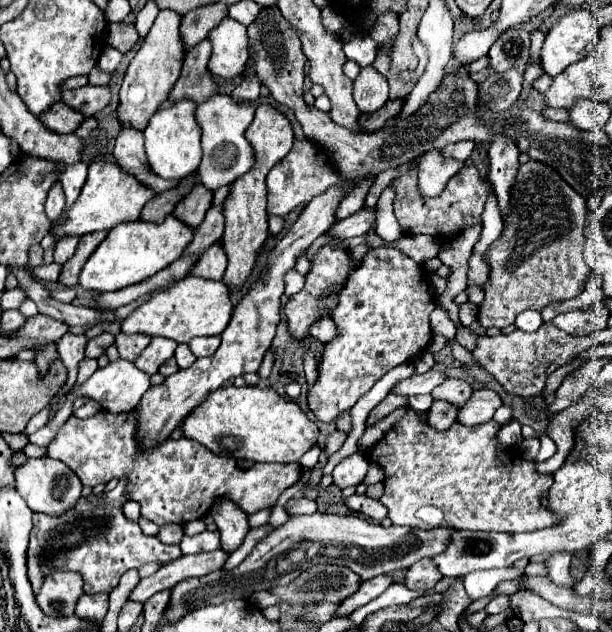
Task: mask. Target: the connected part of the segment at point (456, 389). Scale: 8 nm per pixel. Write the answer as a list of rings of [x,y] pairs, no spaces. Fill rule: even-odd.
[[[447,378],[441,386],[437,386],[433,392],[433,398],[443,398],[451,404],[455,404],[457,408],[461,408],[469,396],[473,394],[473,388],[465,382],[465,380],[457,380],[457,378]]]

